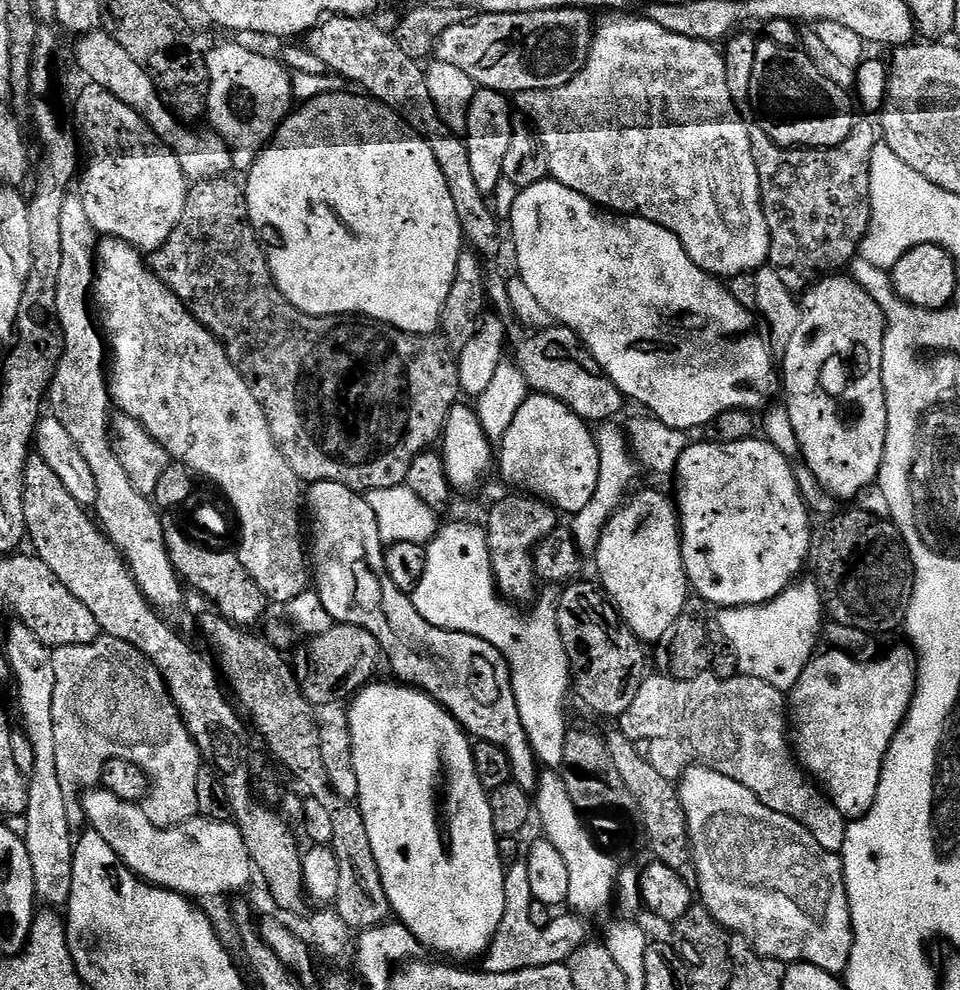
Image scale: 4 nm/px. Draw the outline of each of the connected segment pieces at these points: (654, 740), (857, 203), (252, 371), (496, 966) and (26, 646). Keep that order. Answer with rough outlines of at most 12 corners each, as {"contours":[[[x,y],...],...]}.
{"contours":[[[645,675],[619,731],[713,768],[843,853],[849,821],[758,678]],[[857,123],[833,148],[752,137],[768,264],[803,294],[872,224]],[[232,178],[168,244],[302,482],[405,483],[461,399],[439,335],[307,316]],[[526,863],[504,873],[506,914],[482,957],[510,974],[563,964],[589,939],[571,915],[532,921]],[[13,623],[6,655],[32,743],[22,839],[36,898],[74,891],[69,797],[54,758],[54,662]]]}

